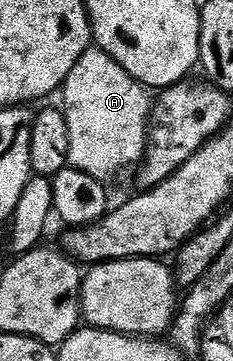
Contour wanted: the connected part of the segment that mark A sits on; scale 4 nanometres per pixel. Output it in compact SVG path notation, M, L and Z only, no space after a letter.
M89 48L73 64L73 72L64 80L61 87L63 103L61 109L69 128L69 156L70 169L80 170L93 176L98 182L110 183L110 178L118 176L122 170L138 167L143 160L143 153L147 151L147 124L151 120L153 94L148 87L142 86L113 56L98 48Z

